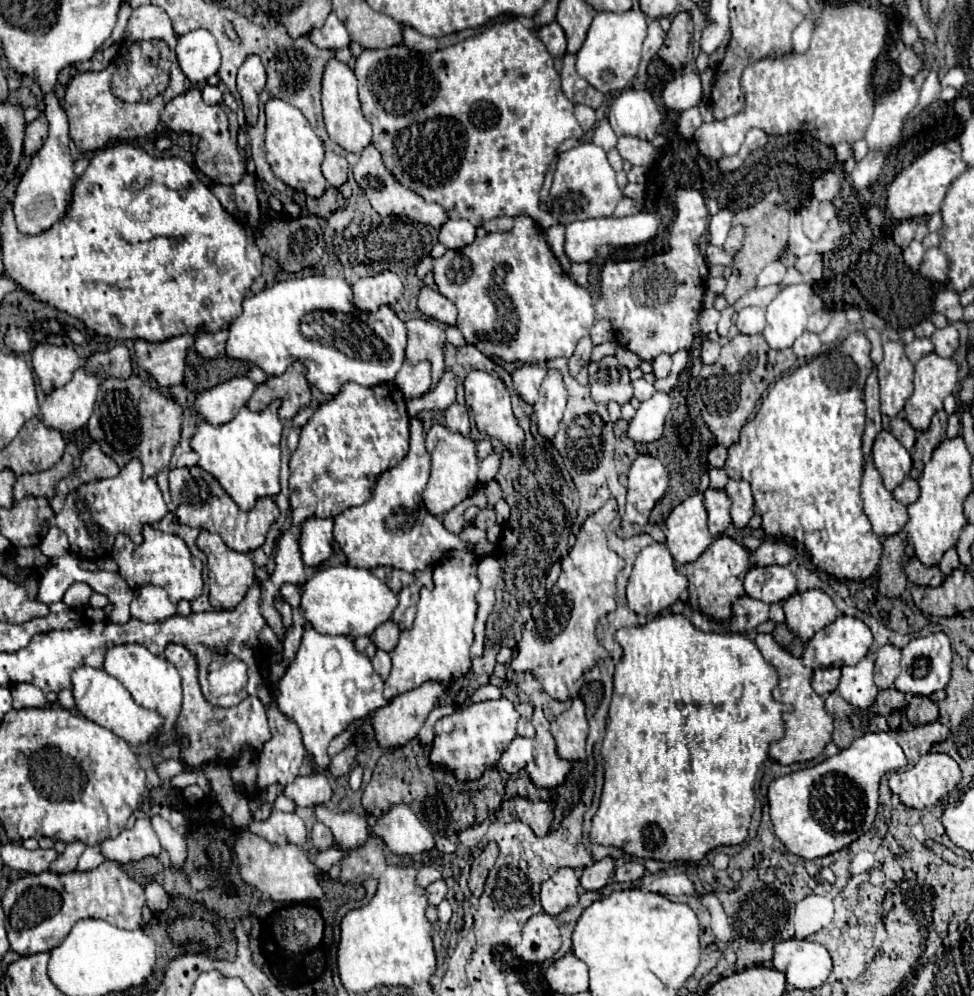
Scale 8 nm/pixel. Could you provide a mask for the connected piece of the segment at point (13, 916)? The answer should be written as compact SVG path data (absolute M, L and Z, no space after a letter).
M102 862L92 872L70 872L62 876L44 872L44 874L26 874L16 882L10 882L8 890L2 896L2 906L6 914L6 932L10 940L10 950L20 956L50 952L60 946L68 936L70 928L84 918L102 918L110 924L136 930L142 928L140 908L144 906L144 890L134 882L120 864Z

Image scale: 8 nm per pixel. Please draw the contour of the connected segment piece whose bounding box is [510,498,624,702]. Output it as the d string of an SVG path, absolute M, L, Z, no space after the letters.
M610 498L598 512L594 512L586 518L568 558L562 560L562 574L560 574L558 582L546 594L546 604L542 606L540 614L534 616L534 628L524 628L522 640L518 642L518 654L510 662L510 666L516 672L520 672L520 670L532 672L534 678L542 684L542 688L560 702L564 702L568 698L568 688L582 674L592 670L592 666L598 660L604 660L608 656L606 648L596 638L596 624L598 624L600 616L606 616L612 610L616 610L616 574L624 568L624 560L616 552L612 552L606 544L606 530L608 530L608 524L616 518L616 514L618 514L618 504L614 498Z

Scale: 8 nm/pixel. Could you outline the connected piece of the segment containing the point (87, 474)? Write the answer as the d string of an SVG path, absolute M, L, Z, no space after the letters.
M92 442L82 454L82 464L80 470L76 470L76 476L80 476L82 482L92 482L100 478L112 478L118 472L120 472L118 464L102 452L98 442Z

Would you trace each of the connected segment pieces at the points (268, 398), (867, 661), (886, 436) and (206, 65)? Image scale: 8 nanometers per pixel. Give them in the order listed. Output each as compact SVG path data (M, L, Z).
M292 364L282 376L272 376L266 382L258 384L254 394L248 400L248 408L254 412L264 410L272 400L280 398L280 418L290 420L302 406L310 404L310 384L304 376L304 366Z
M864 656L858 664L842 668L842 678L840 678L836 692L848 704L852 704L860 710L866 710L868 706L872 706L872 702L878 694L878 688L874 684L872 676L874 676L874 660Z
M882 430L872 446L872 462L882 476L884 488L894 490L912 468L912 458L906 448L886 430Z
M192 30L178 36L176 54L182 72L192 84L206 84L206 78L220 68L220 50L208 30Z

